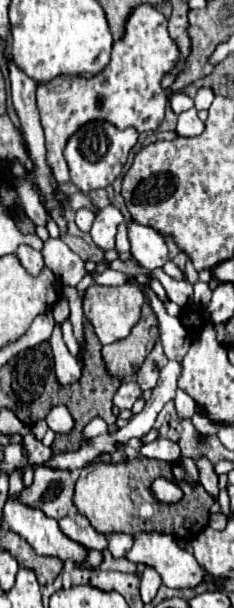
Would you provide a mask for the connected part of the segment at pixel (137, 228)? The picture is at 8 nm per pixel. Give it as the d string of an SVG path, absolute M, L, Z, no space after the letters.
M136 221L128 223L128 239L130 239L130 251L132 257L140 263L140 267L154 271L158 267L164 267L164 263L168 261L168 247L164 237L148 227L148 225L140 225Z

